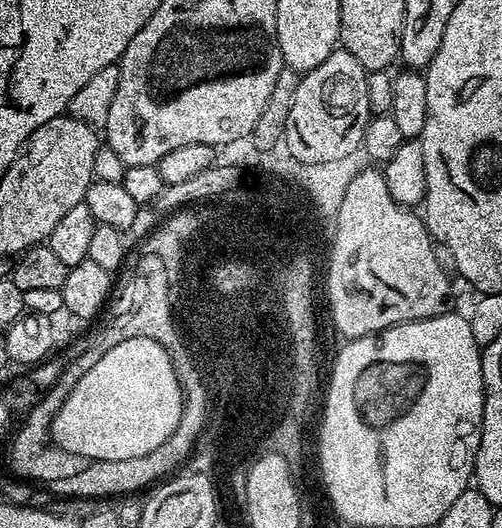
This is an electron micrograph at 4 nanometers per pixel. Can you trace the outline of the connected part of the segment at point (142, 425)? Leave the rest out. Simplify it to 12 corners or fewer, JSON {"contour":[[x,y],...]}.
{"contour":[[152,338],[110,347],[52,420],[89,461],[134,459],[178,427],[184,392]]}

